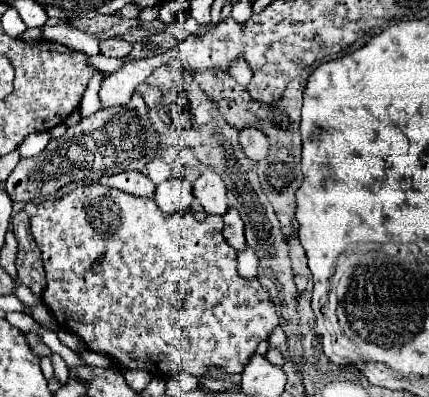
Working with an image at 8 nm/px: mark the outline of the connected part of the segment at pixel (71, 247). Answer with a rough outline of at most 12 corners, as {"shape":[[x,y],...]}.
{"shape":[[42,201],[44,305],[154,377],[240,373],[280,317],[222,217]]}

